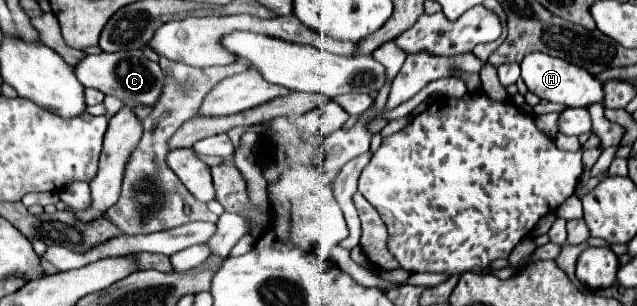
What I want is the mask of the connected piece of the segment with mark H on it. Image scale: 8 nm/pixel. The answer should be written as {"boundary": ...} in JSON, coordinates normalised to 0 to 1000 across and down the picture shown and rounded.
{"boundary":[[[834,173],[818,199],[818,258],[824,265],[827,291],[840,304],[849,330],[878,337],[896,356],[943,337],[943,324],[950,317],[947,271],[937,252],[931,252],[925,232],[918,232],[918,219],[906,219],[900,206],[890,206],[884,193],[856,173]]]}

